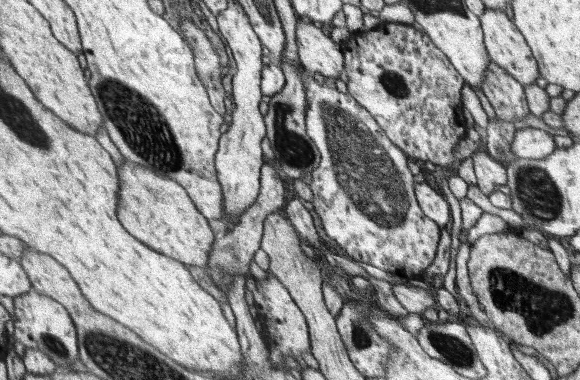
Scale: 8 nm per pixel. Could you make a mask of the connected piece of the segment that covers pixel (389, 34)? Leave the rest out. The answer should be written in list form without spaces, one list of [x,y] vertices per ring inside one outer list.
[[[397,22],[378,23],[377,28],[372,30],[350,33],[342,45],[346,59],[345,75],[348,77],[347,92],[370,111],[393,143],[409,154],[411,159],[416,162],[430,161],[454,170],[460,162],[455,157],[455,147],[467,133],[463,115],[466,80],[449,56],[433,43],[423,29],[419,31],[409,24]]]

